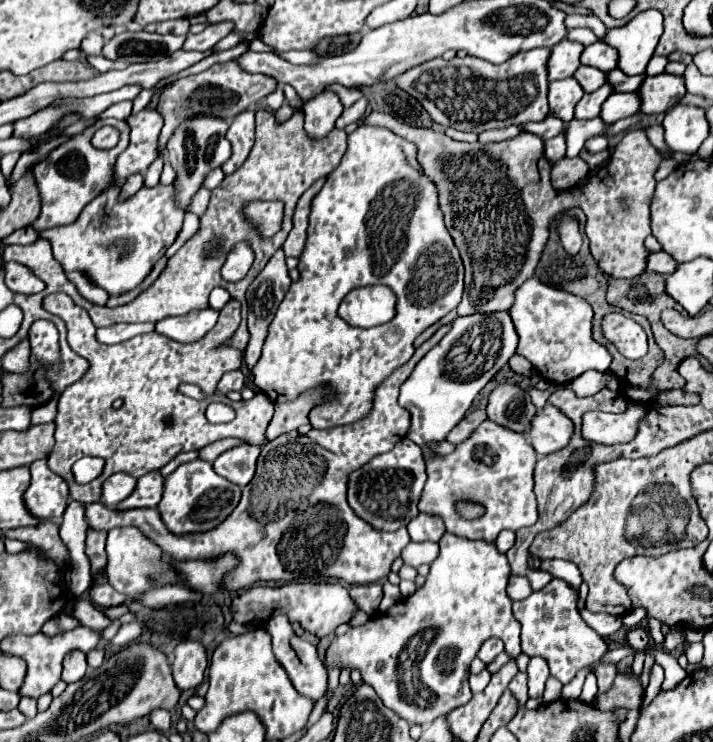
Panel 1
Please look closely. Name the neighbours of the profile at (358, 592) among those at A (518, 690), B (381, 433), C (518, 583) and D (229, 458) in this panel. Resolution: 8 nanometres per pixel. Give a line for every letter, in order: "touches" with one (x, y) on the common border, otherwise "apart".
A: apart
B: touches (366, 583)
C: apart
D: apart

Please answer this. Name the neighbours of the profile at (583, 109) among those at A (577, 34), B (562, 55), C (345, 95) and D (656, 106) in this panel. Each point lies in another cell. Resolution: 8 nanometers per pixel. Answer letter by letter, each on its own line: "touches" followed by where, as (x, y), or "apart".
A: apart
B: apart
C: apart
D: apart

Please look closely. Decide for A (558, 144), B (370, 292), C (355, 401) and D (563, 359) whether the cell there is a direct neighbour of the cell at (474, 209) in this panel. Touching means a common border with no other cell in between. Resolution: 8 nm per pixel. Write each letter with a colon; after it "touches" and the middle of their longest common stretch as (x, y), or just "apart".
A: touches (545, 152)
B: apart
C: touches (438, 199)
D: touches (515, 291)

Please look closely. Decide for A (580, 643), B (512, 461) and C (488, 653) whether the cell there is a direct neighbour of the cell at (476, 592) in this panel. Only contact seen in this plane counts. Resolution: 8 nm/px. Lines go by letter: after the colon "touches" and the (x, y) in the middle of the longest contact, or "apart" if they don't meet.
A: touches (519, 624)
B: touches (468, 538)
C: touches (487, 639)

